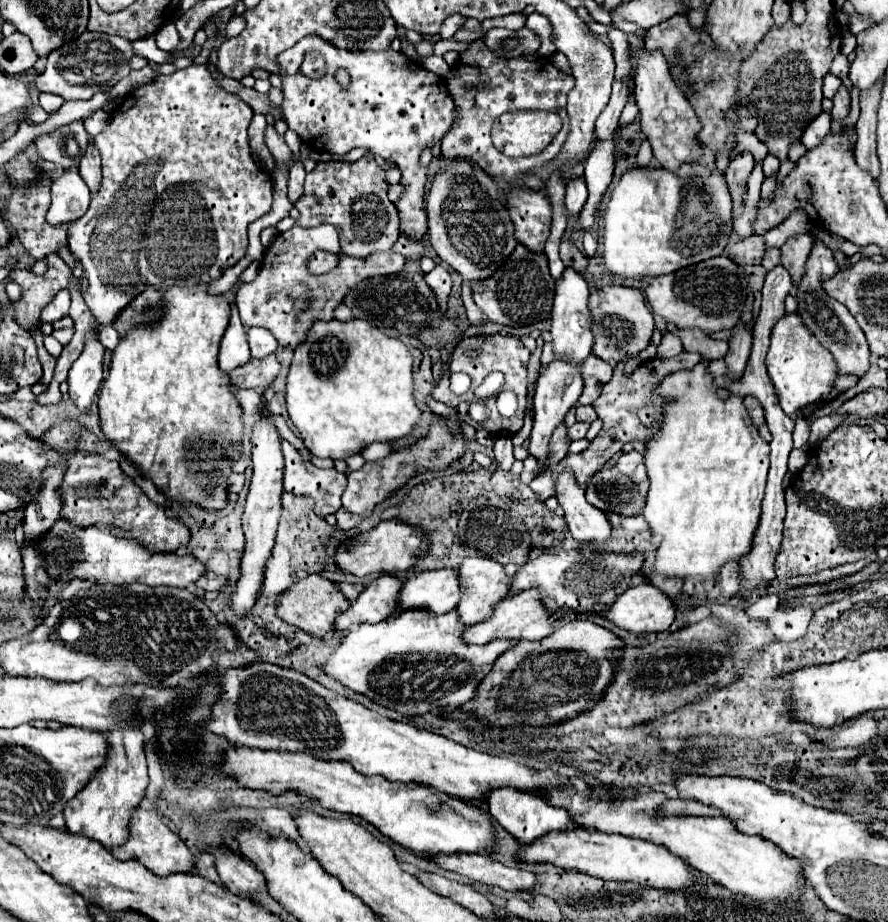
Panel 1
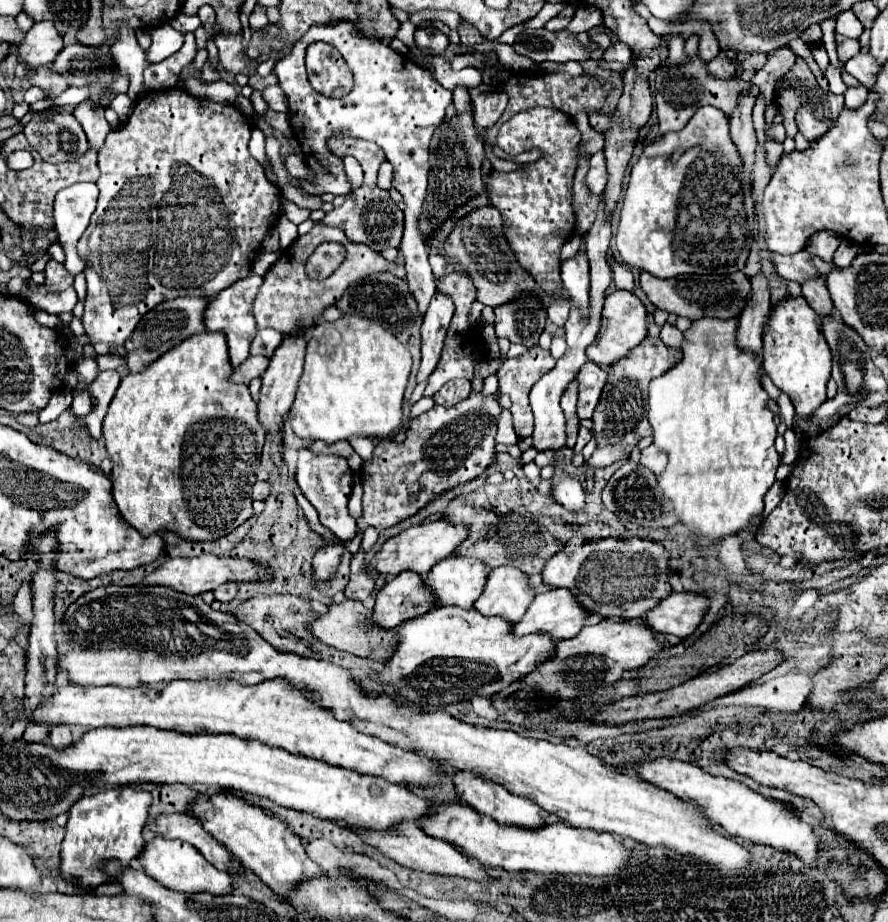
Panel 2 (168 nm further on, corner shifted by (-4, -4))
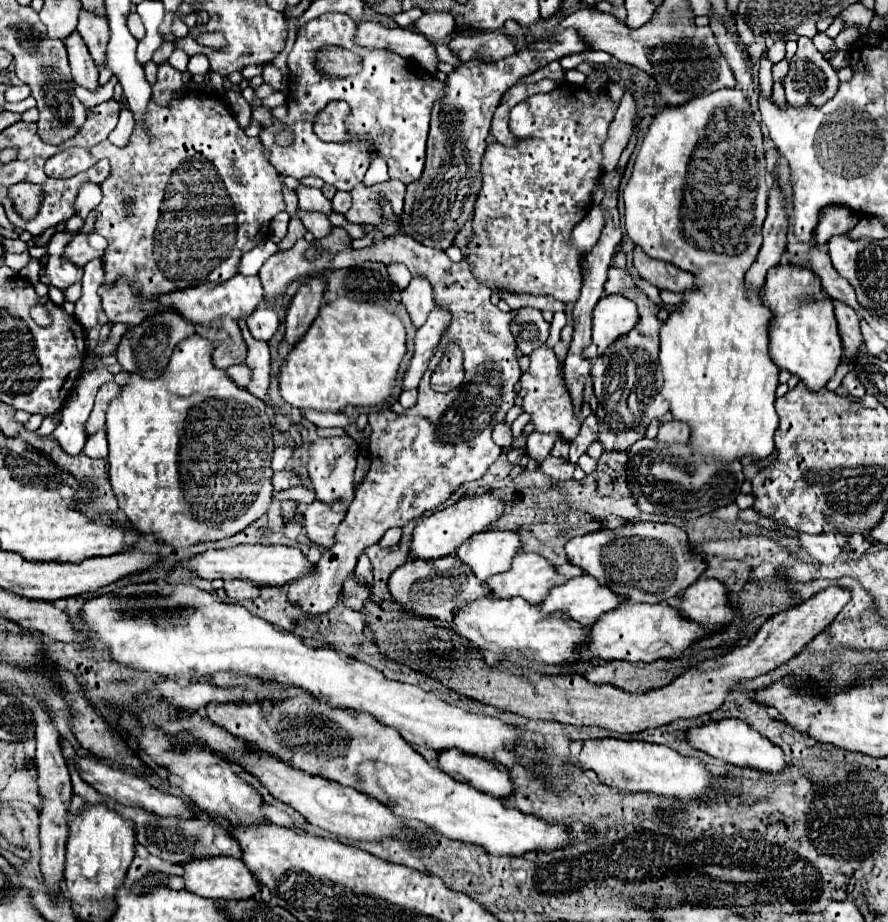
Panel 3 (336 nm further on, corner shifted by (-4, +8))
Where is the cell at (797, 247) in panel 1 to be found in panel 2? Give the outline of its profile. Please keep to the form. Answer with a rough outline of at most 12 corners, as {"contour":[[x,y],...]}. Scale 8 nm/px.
{"contour":[[815,276],[801,284],[803,298],[819,314],[833,312],[825,282]]}

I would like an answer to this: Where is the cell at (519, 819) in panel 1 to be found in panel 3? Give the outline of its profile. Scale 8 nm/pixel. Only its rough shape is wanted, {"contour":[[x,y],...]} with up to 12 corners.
{"contour":[[441,750],[439,768],[453,780],[503,798],[513,792],[507,770]]}

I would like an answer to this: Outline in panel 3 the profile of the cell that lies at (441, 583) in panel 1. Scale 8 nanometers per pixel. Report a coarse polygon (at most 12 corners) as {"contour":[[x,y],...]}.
{"contour":[[487,530],[457,556],[481,582],[509,570],[521,538]]}

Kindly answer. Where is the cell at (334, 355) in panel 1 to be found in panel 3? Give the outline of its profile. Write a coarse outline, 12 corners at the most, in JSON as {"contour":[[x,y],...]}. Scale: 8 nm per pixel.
{"contour":[[339,296],[281,362],[295,408],[385,406],[405,326]]}

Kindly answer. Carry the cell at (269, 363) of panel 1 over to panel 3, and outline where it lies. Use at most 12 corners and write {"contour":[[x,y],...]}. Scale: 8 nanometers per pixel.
{"contour":[[231,318],[219,330],[195,326],[215,346],[211,358],[221,370],[241,364],[247,344]]}

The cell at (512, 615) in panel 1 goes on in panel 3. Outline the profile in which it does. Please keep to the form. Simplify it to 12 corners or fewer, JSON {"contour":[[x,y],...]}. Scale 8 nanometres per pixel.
{"contour":[[589,574],[555,586],[541,610],[595,624],[619,598]]}

